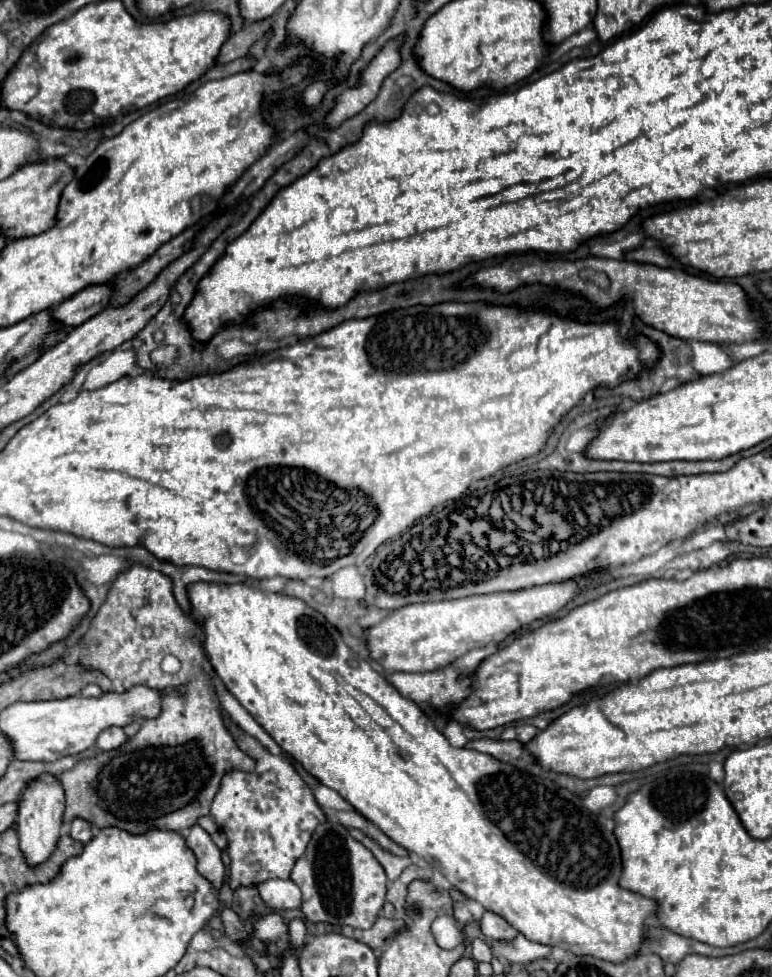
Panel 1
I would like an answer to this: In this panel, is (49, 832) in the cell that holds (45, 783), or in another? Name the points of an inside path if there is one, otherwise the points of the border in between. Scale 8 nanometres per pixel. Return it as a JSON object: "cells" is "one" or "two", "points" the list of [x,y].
{"cells":"one","points":[[47,809]]}

